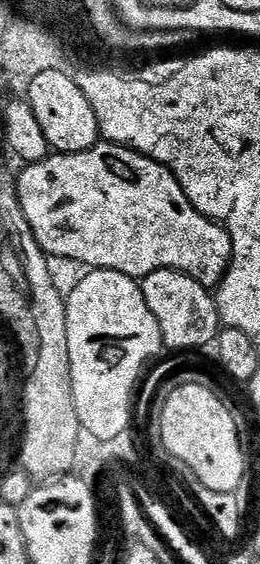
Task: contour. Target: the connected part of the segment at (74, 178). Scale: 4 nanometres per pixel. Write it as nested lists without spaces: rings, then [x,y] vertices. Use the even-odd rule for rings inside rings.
[[[102,141],[87,152],[50,153],[48,158],[30,162],[18,173],[17,191],[31,232],[35,232],[46,255],[54,258],[79,260],[87,267],[123,272],[138,280],[156,270],[178,270],[206,288],[221,285],[233,259],[231,236],[225,227],[203,216],[187,200],[179,180],[167,167],[127,146]]]

